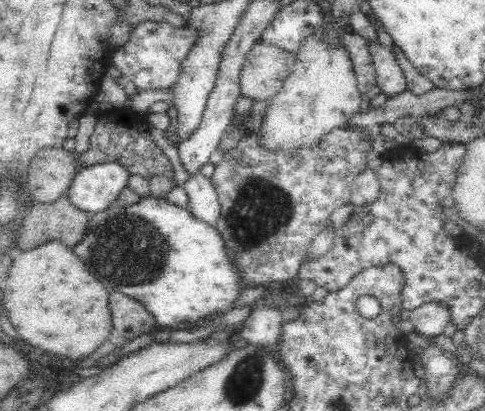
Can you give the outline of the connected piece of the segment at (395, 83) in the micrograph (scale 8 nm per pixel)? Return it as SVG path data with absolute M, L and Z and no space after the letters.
M367 40L367 44L376 72L376 86L382 90L381 93L390 98L407 91L405 75L396 62L395 53L379 41Z

